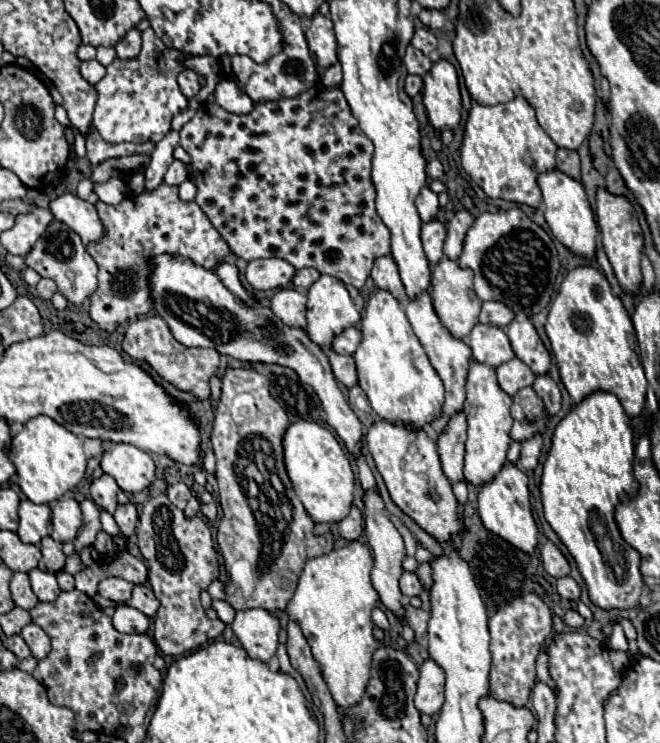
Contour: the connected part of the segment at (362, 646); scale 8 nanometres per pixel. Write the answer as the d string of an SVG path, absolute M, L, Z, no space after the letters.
M349 542L325 556L307 560L297 590L287 604L287 614L299 622L333 700L343 708L361 702L369 682L371 656L381 646L373 638L371 610L379 596L371 584L371 568L373 556L369 546Z

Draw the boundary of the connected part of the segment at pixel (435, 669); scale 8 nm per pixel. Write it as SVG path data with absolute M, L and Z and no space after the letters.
M431 658L425 660L419 668L419 682L415 694L415 708L423 714L437 714L443 706L443 684L445 672Z

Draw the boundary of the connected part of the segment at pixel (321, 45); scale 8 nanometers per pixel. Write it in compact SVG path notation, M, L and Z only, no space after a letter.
M321 14L313 16L311 28L305 34L311 56L319 68L329 68L337 62L337 40L333 32L333 22Z

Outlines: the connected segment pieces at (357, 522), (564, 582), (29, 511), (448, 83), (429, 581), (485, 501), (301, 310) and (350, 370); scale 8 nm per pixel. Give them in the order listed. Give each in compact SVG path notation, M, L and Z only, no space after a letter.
M353 506L349 516L339 522L339 534L345 540L359 540L363 536L363 514L357 506Z
M565 576L565 578L559 578L557 580L557 592L559 592L561 598L567 598L567 600L577 602L581 588L577 586L577 582L571 576Z
M21 500L17 534L27 544L39 544L41 538L51 534L51 510L47 504Z
M439 60L423 82L423 104L427 108L429 124L437 132L443 128L455 130L461 122L461 94L455 66L447 60Z
M421 564L419 570L417 570L417 576L419 576L419 580L423 582L423 586L427 590L433 586L433 568L429 564Z
M507 462L501 472L493 478L493 482L481 486L479 490L479 518L483 526L497 534L499 538L507 540L521 552L533 554L537 548L537 526L531 514L531 502L529 502L529 490L527 490L527 476L511 462Z
M281 288L271 298L271 310L285 326L305 328L305 304L307 296L297 292L295 288Z
M327 350L327 358L331 362L331 368L333 368L333 374L335 378L345 384L347 388L355 386L357 384L357 370L355 370L355 360L351 356L343 356L343 354L337 354L333 350Z

